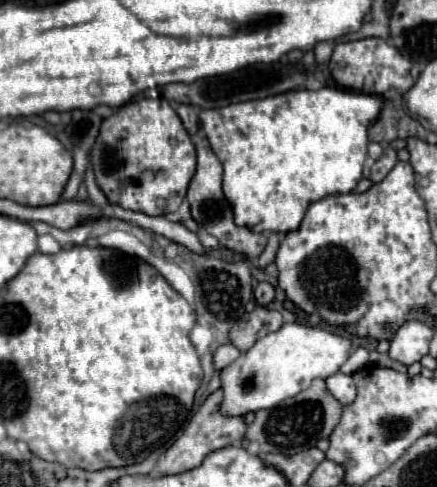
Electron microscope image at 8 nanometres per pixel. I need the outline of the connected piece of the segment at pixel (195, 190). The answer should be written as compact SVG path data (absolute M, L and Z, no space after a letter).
M201 137L195 143L195 147L197 147L197 171L195 171L195 175L193 175L191 183L189 183L187 197L185 197L189 207L191 207L191 217L197 223L201 223L205 227L205 231L209 235L213 235L215 239L219 239L219 243L225 245L227 249L237 249L239 253L247 255L249 259L261 255L261 251L267 245L267 233L255 233L249 227L239 227L239 225L233 223L233 209L231 209L229 201L225 199L223 189L221 189L221 173L223 173L221 161L211 151L209 141L205 137Z

